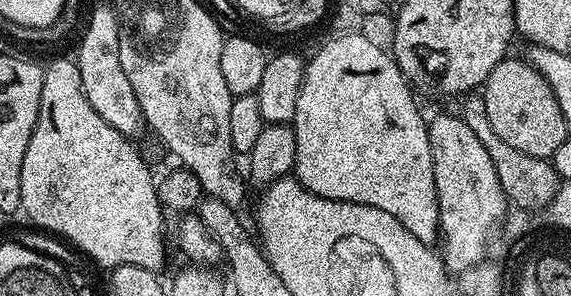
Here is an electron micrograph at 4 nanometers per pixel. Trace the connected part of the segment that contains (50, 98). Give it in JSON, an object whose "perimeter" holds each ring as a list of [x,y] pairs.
{"perimeter":[[[75,58],[56,59],[52,64],[44,67],[44,80],[42,81],[42,97],[38,105],[38,121],[34,125],[34,133],[30,137],[30,145],[26,145],[26,157],[22,157],[22,185],[20,186],[20,206],[23,214],[28,214],[40,227],[69,239],[80,251],[85,251],[96,263],[101,263],[107,269],[115,269],[122,265],[138,265],[147,271],[163,272],[164,267],[164,215],[160,205],[160,198],[156,192],[157,180],[152,179],[148,167],[144,164],[142,156],[136,152],[136,147],[131,138],[114,129],[114,125],[106,125],[102,117],[98,117],[94,105],[86,97],[82,89],[82,77]]]}

